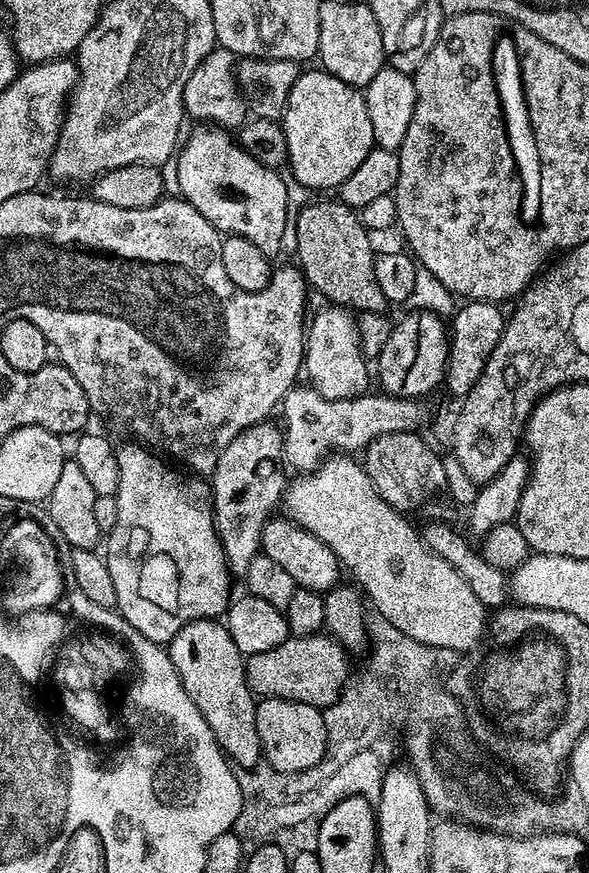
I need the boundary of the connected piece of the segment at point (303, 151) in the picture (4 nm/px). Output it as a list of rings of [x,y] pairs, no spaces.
[[[301,71],[290,94],[283,101],[282,127],[288,151],[286,164],[287,167],[292,167],[292,176],[302,187],[336,190],[342,182],[346,182],[346,178],[350,178],[350,174],[354,174],[354,170],[358,170],[366,154],[370,154],[370,150],[376,147],[374,126],[370,126],[370,114],[366,110],[366,102],[361,89],[342,82],[342,78],[334,78],[326,71],[315,71]]]

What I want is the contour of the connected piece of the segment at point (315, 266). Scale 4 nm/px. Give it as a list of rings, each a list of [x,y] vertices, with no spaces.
[[[336,198],[320,200],[306,205],[297,216],[295,213],[294,232],[295,228],[298,267],[313,293],[321,292],[333,305],[357,313],[389,311],[386,294],[382,294],[378,278],[374,278],[377,253],[372,252],[373,237],[353,209]]]

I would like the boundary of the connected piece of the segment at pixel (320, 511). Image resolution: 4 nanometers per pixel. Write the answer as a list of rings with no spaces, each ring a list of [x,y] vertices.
[[[333,454],[314,472],[305,472],[295,477],[297,480],[287,485],[286,504],[288,500],[287,519],[314,534],[340,560],[345,569],[352,571],[351,579],[358,585],[365,597],[372,599],[376,607],[375,615],[390,622],[403,634],[408,634],[415,641],[430,647],[445,647],[467,654],[480,639],[485,639],[486,629],[490,624],[489,609],[474,595],[474,590],[446,562],[446,558],[438,558],[434,550],[430,550],[424,537],[411,524],[409,517],[388,503],[374,490],[374,482],[370,482],[368,471],[359,459],[348,454]]]

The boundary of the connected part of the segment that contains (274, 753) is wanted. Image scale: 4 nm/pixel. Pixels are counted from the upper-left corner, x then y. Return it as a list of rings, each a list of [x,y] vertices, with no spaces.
[[[262,698],[256,703],[255,725],[265,763],[280,773],[300,773],[324,757],[327,734],[323,711],[309,703]]]

